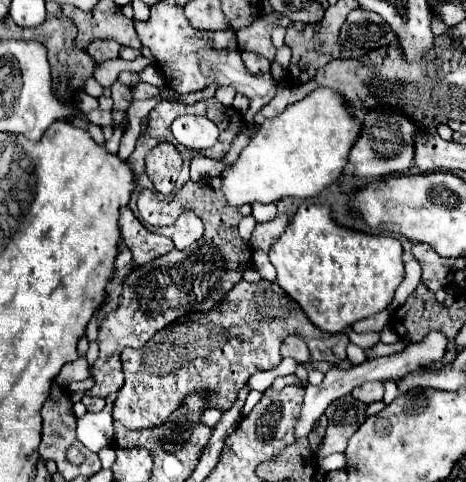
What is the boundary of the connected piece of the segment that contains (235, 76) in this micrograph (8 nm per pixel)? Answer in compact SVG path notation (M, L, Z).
M201 52L201 72L209 78L209 82L219 82L223 86L233 86L237 92L251 98L251 108L247 118L253 120L255 112L275 96L275 80L261 80L259 76L249 74L239 60L239 52Z

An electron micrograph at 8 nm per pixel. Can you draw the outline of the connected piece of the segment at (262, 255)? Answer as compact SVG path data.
M255 250L253 252L253 264L255 264L255 270L263 276L263 278L267 278L267 280L275 280L275 268L273 268L273 264L269 262L269 254L267 252L263 252L263 250Z

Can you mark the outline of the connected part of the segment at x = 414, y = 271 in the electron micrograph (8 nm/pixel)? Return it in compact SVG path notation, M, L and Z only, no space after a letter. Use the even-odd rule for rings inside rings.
M405 254L405 278L403 282L399 284L399 288L395 290L395 298L393 298L393 308L399 308L405 304L407 296L411 296L411 292L415 292L415 289L419 285L421 280L422 269L419 262L415 260L413 254Z

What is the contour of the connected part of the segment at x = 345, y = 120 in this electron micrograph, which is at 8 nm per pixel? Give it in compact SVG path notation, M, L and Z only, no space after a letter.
M319 88L311 92L307 98L291 104L275 118L267 118L257 134L249 140L249 144L243 148L239 158L219 176L221 178L221 192L225 194L225 200L231 206L243 206L243 204L271 204L285 196L295 198L309 198L319 194L325 186L335 182L347 164L347 152L359 136L359 118L351 116L343 108L343 98L337 92L331 92L331 88Z

